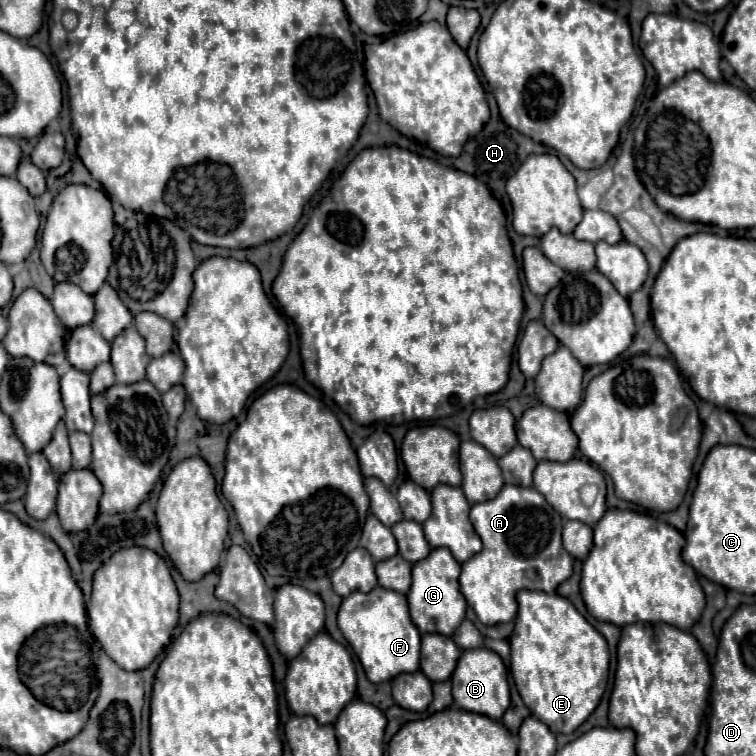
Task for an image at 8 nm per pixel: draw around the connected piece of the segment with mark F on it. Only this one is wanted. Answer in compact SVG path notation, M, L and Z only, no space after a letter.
M382 586L368 594L356 590L346 596L338 610L338 628L360 658L370 682L386 682L402 672L418 670L420 660L420 632L410 620L406 596Z

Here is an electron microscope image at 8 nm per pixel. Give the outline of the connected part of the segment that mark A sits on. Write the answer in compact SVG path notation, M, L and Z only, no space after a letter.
M504 484L496 498L488 502L478 502L470 508L470 520L474 524L476 534L482 538L484 548L468 558L462 564L460 572L460 590L468 602L468 606L476 612L482 624L500 624L510 622L516 616L516 592L518 590L542 590L554 592L558 584L562 584L572 574L572 556L562 546L562 516L544 500L544 496L536 488L512 486Z

